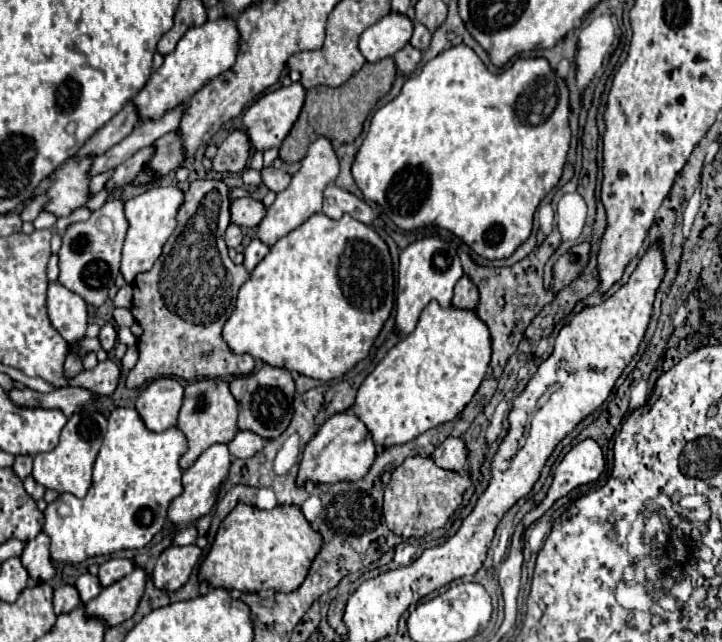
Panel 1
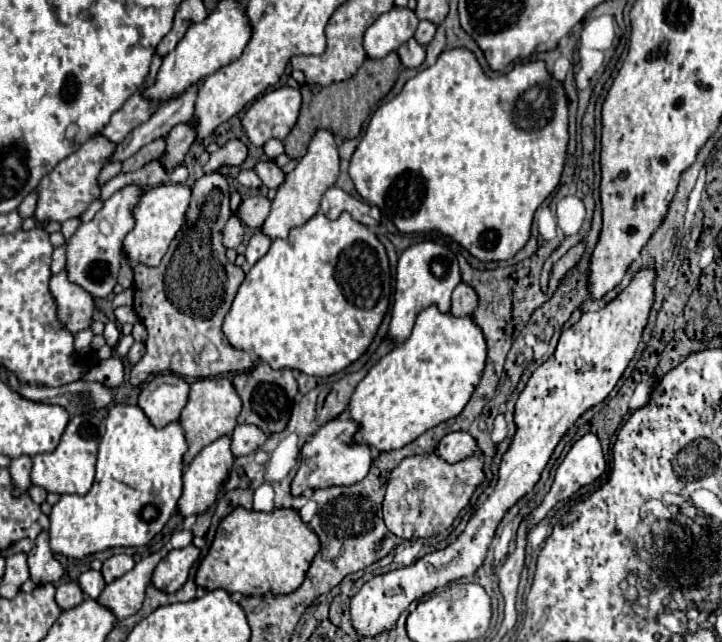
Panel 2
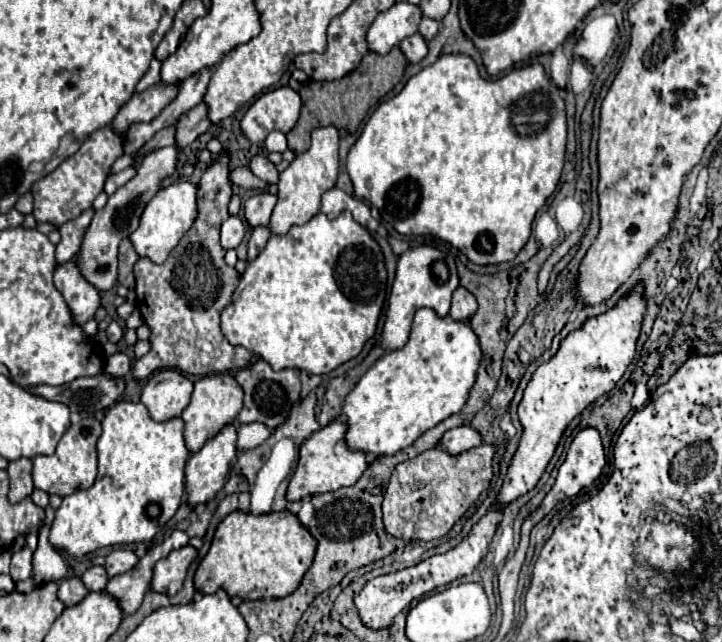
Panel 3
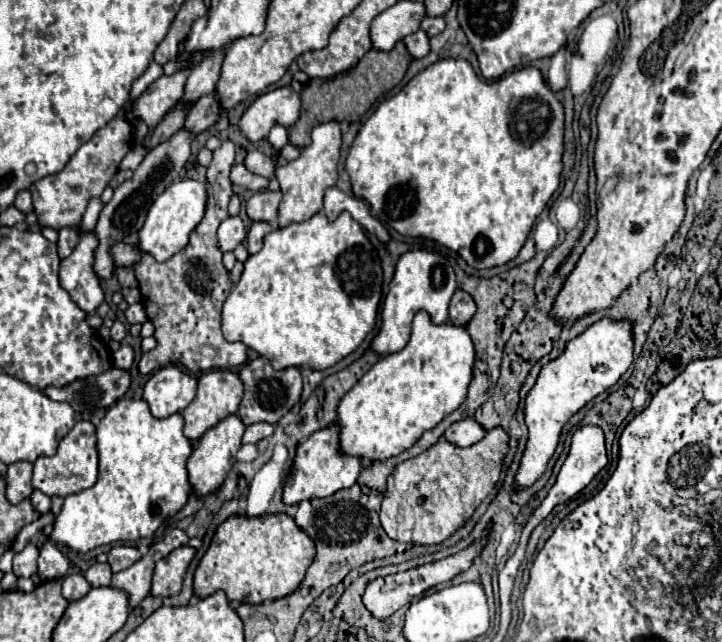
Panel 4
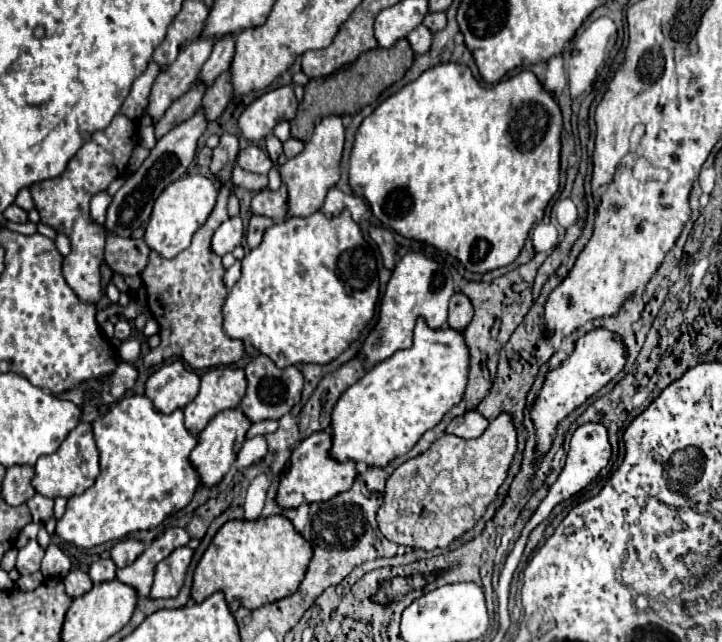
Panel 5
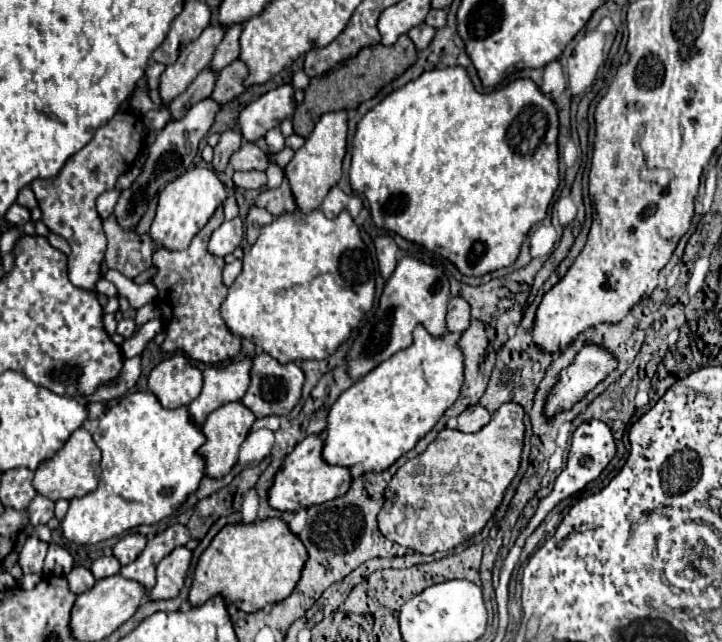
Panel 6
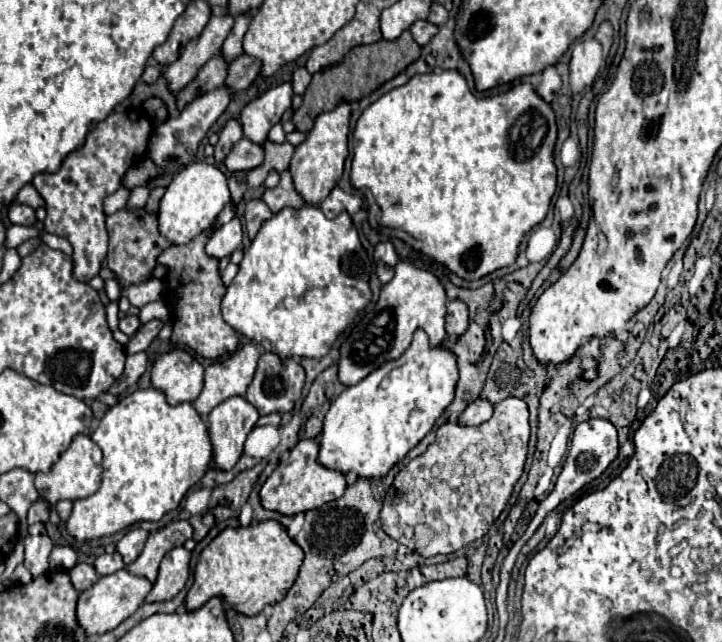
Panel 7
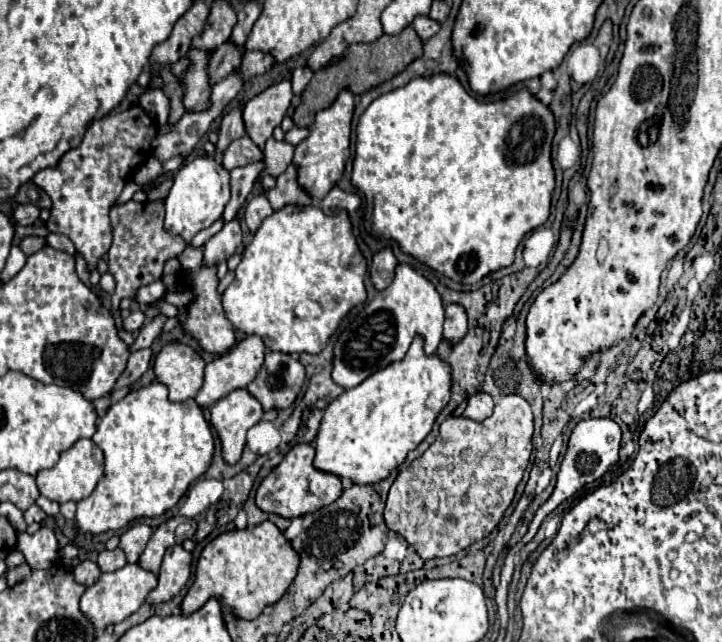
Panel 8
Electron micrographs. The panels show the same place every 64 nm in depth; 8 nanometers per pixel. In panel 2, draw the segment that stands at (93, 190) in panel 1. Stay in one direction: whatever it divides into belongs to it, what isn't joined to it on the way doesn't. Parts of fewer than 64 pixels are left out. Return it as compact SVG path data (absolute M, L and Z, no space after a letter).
M112 162L112 164L106 164L102 170L100 170L100 176L98 176L98 184L106 184L108 180L112 180L116 174L120 172L120 162Z

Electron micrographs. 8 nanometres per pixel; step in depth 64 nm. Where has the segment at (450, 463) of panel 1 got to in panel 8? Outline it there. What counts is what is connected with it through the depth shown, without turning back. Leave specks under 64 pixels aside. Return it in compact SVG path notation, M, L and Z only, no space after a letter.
M478 392L478 394L474 394L474 396L468 400L468 406L466 406L466 410L462 412L462 416L480 422L480 420L486 420L486 418L492 414L492 408L494 408L492 396L486 394L486 392Z

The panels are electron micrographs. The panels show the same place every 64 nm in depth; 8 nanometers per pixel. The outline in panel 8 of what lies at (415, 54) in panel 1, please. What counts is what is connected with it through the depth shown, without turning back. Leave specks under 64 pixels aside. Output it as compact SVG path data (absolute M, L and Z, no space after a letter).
M418 16L414 22L412 22L412 28L416 30L416 34L420 36L420 40L428 40L432 38L438 30L440 30L440 24L430 20L428 16Z

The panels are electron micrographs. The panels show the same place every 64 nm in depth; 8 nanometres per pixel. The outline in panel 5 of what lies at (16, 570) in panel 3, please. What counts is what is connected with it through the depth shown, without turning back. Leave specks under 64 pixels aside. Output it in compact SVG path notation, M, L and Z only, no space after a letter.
M30 540L24 548L20 548L18 552L18 560L16 560L16 570L26 576L26 574L34 574L40 570L40 562L42 562L44 550L40 548L40 544L36 540Z

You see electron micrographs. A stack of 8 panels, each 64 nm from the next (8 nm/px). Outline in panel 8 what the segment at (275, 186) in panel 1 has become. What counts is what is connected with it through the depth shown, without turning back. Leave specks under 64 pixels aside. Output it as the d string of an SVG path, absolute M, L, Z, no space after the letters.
M242 136L228 146L228 150L222 156L222 164L226 170L234 170L252 162L260 162L262 158L264 158L262 150L248 136Z

